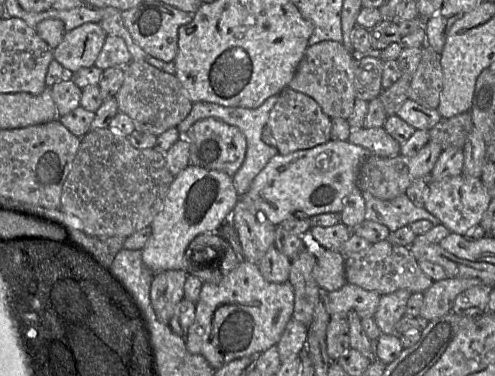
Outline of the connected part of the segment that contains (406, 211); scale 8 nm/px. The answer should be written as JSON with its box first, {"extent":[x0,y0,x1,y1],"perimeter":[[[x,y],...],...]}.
{"extent":[361,191,441,232],"perimeter":[[[362,191],[361,194],[365,200],[365,219],[385,225],[390,232],[410,226],[418,220],[428,220],[434,226],[441,224],[440,220],[424,207],[416,206],[406,194],[391,200],[376,198],[367,191]]]}

